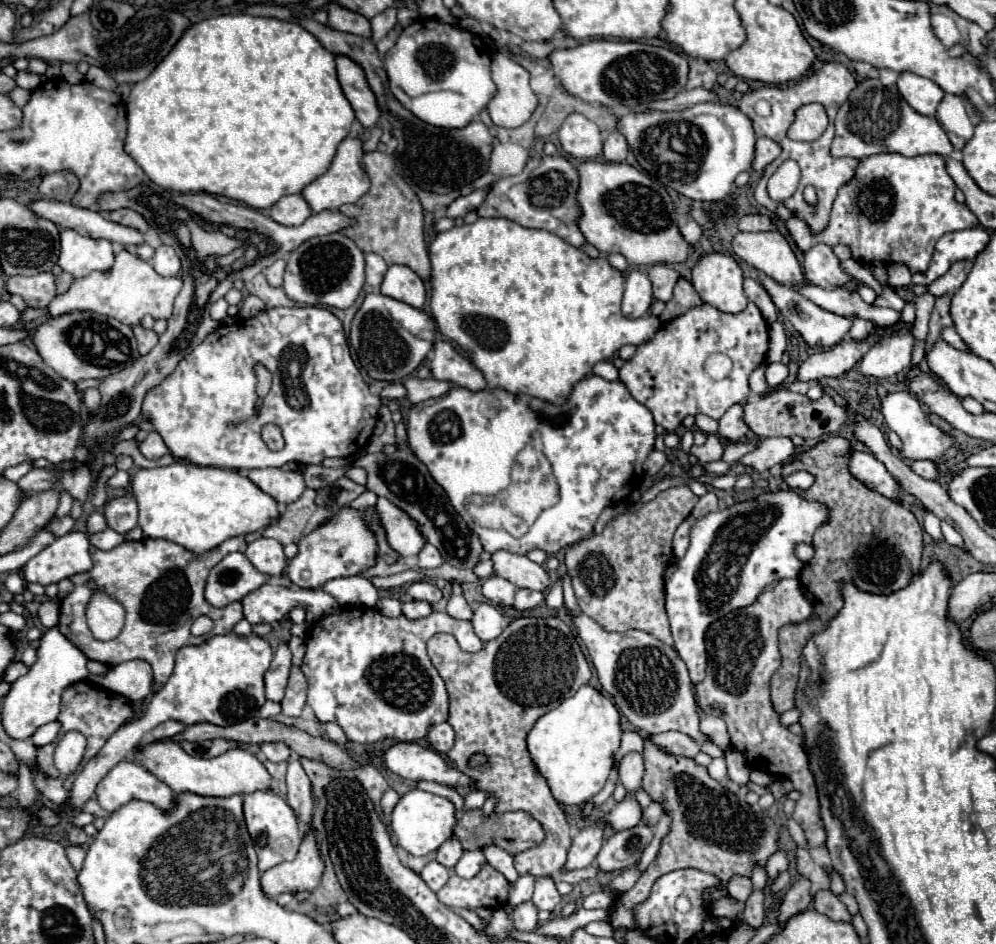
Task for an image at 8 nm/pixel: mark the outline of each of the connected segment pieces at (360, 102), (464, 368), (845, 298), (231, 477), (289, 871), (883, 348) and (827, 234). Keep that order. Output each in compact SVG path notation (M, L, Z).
M336 55L336 67L338 81L356 113L356 119L364 127L374 127L380 119L380 111L374 93L366 83L366 75L362 75L362 67L358 67L358 63L354 63L352 59L346 59L346 55Z
M448 341L434 343L434 359L432 359L432 375L442 381L450 381L458 387L466 387L470 391L480 391L486 387L482 373L464 359Z
M806 285L806 287L798 287L798 291L814 301L816 305L822 307L830 313L842 315L842 317L858 317L858 319L870 319L874 323L896 323L900 321L900 315L896 311L892 311L892 317L884 317L880 307L870 307L866 305L858 293L850 293L844 287L840 289L832 289L828 293L824 293L820 287L814 285Z
M178 461L168 467L140 469L132 477L134 499L140 509L140 529L146 539L168 539L188 551L204 553L222 541L248 535L278 521L278 503L248 477L232 469L200 467Z
M308 831L300 843L300 851L294 861L284 861L262 873L262 891L268 897L276 897L280 893L312 891L318 887L324 871L324 861L320 857L316 837Z
M912 333L884 337L866 351L862 361L858 363L858 373L862 377L876 377L876 379L904 373L910 367L912 347L914 347Z
M880 153L880 155L872 155L860 161L856 177L840 189L832 207L830 223L822 233L812 235L808 225L800 221L798 217L790 217L786 221L786 229L802 253L806 253L810 247L818 243L826 243L830 247L846 245L852 251L852 259L856 259L858 263L864 263L864 265L870 265L876 261L886 263L886 265L900 263L900 265L906 265L910 273L922 273L926 271L934 253L934 245L942 235L968 229L968 227L978 227L976 215L966 207L966 203L956 203L954 191L956 191L956 183L946 171L944 157L940 155L904 157L898 153Z

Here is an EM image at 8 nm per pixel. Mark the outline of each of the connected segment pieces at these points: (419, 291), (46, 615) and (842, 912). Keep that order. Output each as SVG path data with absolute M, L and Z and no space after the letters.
M404 265L388 267L382 281L382 293L396 301L408 303L414 309L424 309L426 303L426 289L422 279L410 267Z
M46 599L42 605L40 605L40 611L38 611L38 617L40 617L40 623L46 627L46 629L52 629L58 625L58 603L56 601L50 601Z
M820 891L814 897L814 909L822 915L826 915L832 921L850 921L852 915L848 913L846 905L832 893L832 891Z

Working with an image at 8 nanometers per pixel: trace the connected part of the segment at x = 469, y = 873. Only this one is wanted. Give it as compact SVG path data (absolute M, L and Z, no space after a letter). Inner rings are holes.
M480 849L476 851L464 851L462 859L458 861L458 865L454 867L454 873L464 877L464 879L472 879L474 875L478 875L478 871L482 869L482 865L486 863L486 857Z

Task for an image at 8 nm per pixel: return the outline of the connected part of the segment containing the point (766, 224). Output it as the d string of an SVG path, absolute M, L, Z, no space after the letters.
M746 215L738 223L740 231L772 231L774 223L766 215Z

